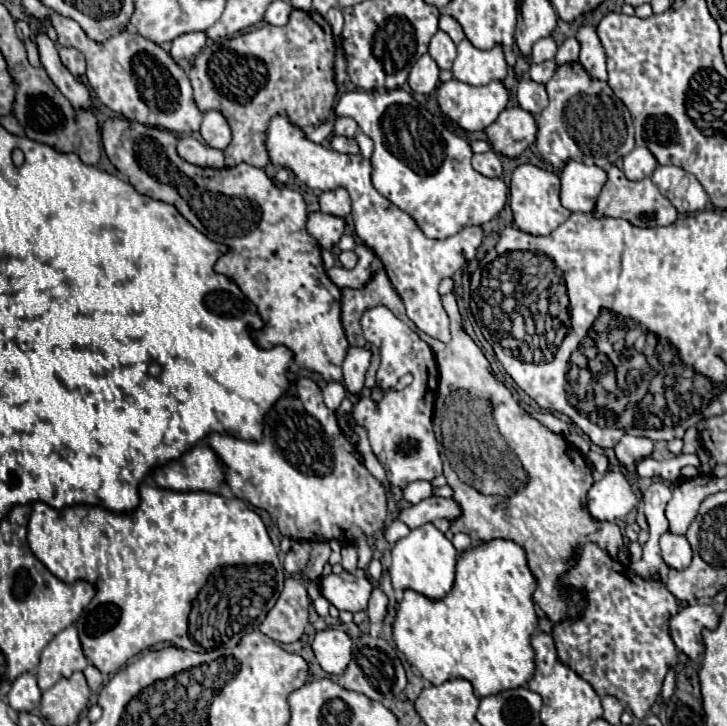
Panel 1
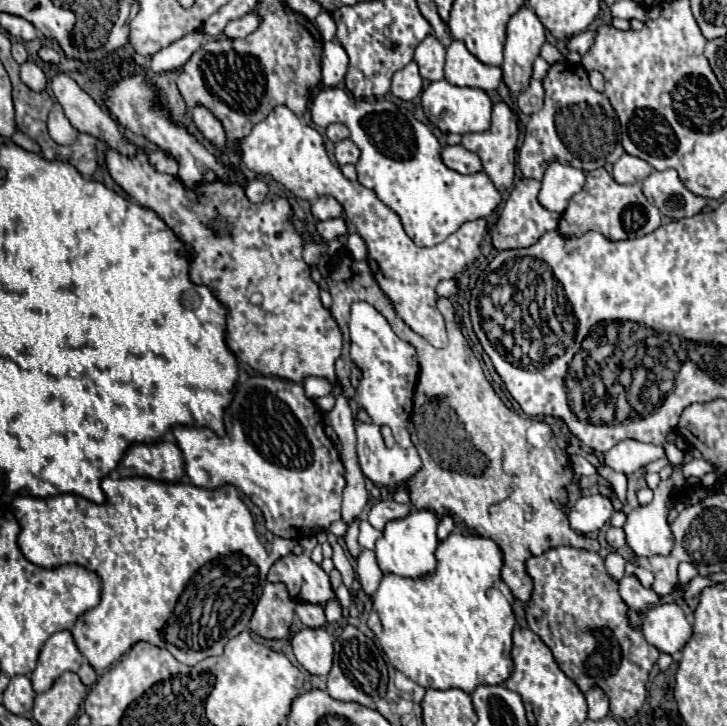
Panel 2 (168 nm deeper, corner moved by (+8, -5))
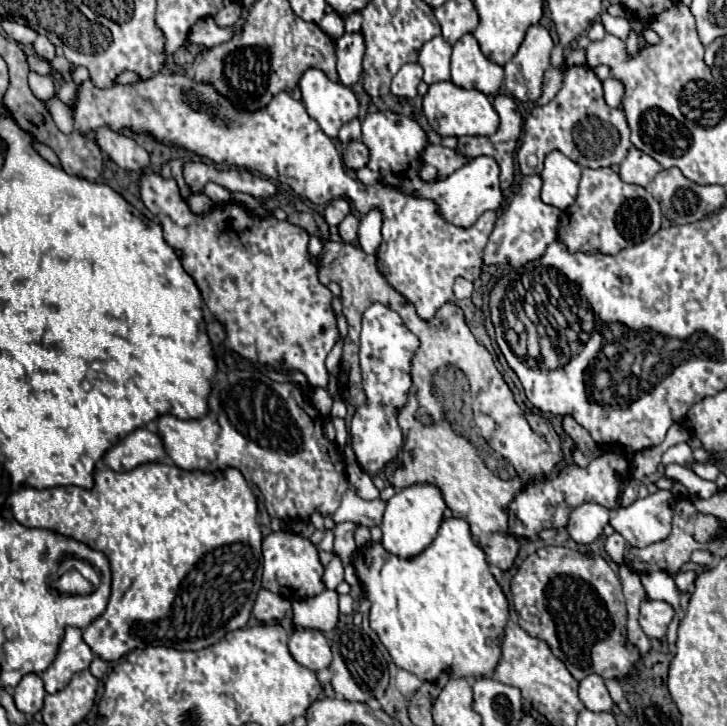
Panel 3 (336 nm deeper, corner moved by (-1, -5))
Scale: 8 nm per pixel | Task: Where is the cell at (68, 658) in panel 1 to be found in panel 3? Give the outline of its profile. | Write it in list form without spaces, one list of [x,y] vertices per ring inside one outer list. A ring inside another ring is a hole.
[[[67,628],[65,636],[59,644],[57,658],[51,662],[51,666],[45,672],[39,674],[41,680],[45,682],[45,690],[49,694],[63,690],[75,672],[89,668],[91,660],[93,660],[93,652],[83,642],[81,630],[79,628]]]

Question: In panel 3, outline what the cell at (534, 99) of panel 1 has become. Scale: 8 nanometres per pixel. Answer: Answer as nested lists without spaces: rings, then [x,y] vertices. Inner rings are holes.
[[[549,68],[545,72],[545,78],[543,78],[543,92],[541,96],[537,98],[537,106],[545,106],[547,102],[551,102],[561,86],[561,78],[563,78],[563,70],[561,68]]]

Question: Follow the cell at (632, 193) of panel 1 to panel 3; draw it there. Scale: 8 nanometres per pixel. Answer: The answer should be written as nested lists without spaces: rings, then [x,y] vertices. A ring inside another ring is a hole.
[[[583,168],[579,196],[559,218],[559,240],[571,252],[603,252],[617,254],[619,250],[651,238],[661,228],[659,202],[643,188],[627,184],[613,168]]]

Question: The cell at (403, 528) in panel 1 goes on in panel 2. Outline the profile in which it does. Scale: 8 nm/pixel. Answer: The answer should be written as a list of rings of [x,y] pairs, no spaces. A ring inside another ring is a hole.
[[[364,518],[360,520],[360,534],[358,534],[358,544],[360,548],[370,548],[374,550],[374,542],[382,536],[380,530],[374,530]]]

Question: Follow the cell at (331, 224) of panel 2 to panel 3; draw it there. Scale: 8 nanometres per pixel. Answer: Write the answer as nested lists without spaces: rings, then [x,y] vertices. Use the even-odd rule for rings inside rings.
[[[347,214],[345,220],[337,226],[339,228],[339,236],[345,240],[345,242],[353,242],[357,238],[357,226],[359,226],[359,220],[353,216],[353,214]]]

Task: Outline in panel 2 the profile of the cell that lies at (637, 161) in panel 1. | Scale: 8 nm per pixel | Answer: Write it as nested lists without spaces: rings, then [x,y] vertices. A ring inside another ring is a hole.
[[[622,154],[620,160],[614,164],[612,176],[618,184],[634,184],[634,182],[642,182],[650,172],[652,166],[648,162],[630,154]]]

